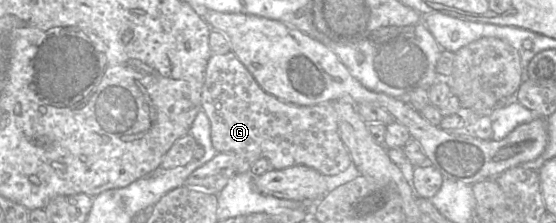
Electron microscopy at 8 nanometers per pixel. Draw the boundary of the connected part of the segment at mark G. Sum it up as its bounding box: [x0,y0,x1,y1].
[201,51,352,176]

